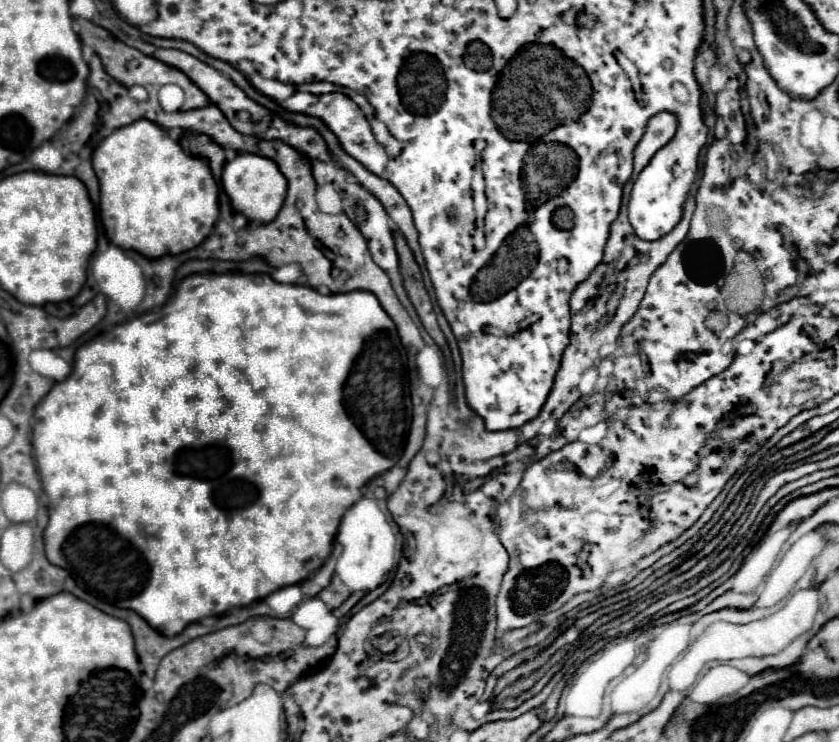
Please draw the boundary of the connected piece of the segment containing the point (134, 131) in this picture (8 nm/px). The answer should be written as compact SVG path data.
M142 118L132 126L114 130L92 154L92 166L100 180L100 218L112 244L124 250L136 250L148 258L180 254L198 246L212 230L218 210L218 184L206 158L188 156L182 146L170 138L168 130Z

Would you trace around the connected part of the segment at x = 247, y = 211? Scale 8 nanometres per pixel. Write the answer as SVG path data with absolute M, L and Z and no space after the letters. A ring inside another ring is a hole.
M238 154L234 160L230 160L224 166L222 186L224 186L226 194L230 196L230 202L236 212L244 214L252 222L256 222L256 220L270 222L272 218L276 218L278 210L284 204L288 182L272 158L264 158L264 156L256 156L256 154Z

